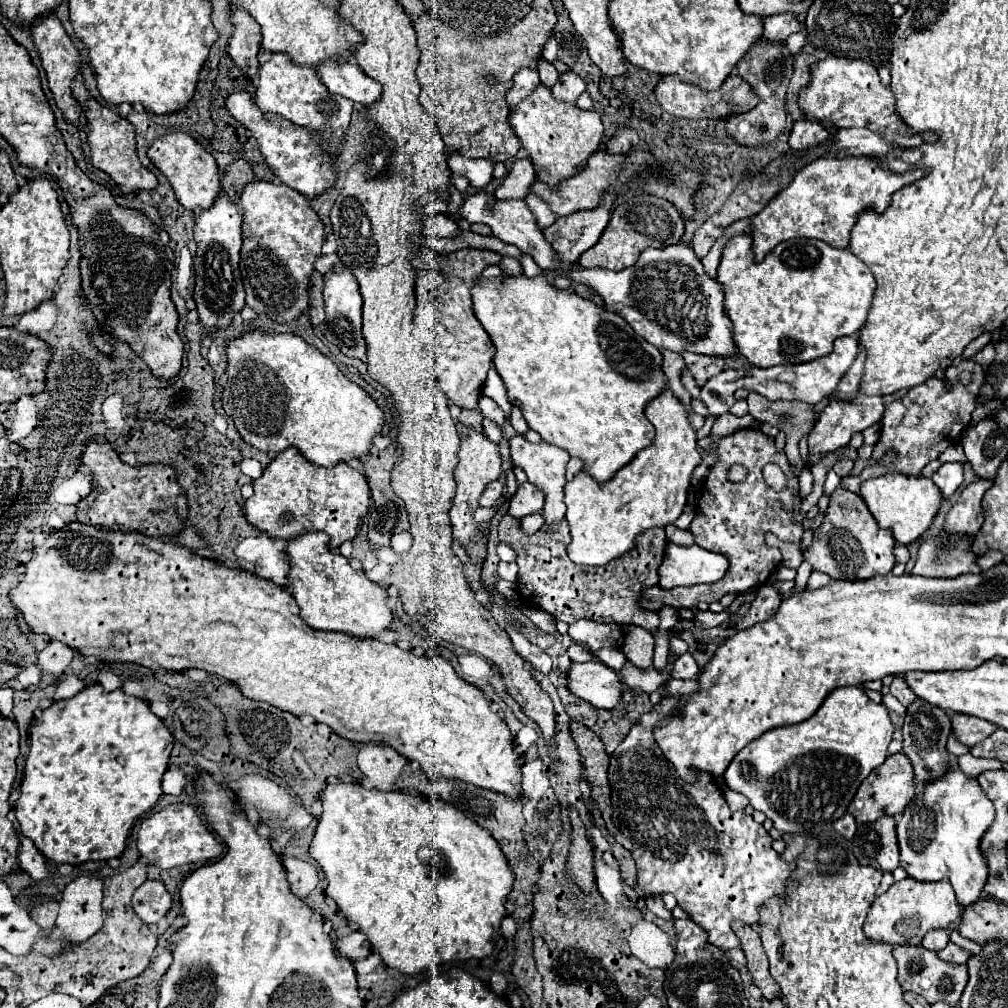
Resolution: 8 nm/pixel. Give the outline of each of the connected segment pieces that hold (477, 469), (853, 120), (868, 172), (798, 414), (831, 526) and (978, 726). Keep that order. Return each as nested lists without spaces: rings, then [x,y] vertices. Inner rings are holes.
[[[470,426],[462,428],[460,434],[460,448],[458,448],[458,464],[454,468],[454,480],[456,480],[456,494],[452,498],[452,510],[450,510],[450,520],[452,520],[452,530],[454,530],[454,538],[458,538],[460,544],[464,544],[470,552],[472,558],[482,558],[486,556],[486,544],[474,542],[476,534],[478,534],[478,526],[472,522],[472,514],[478,508],[478,498],[484,492],[484,486],[490,480],[498,480],[500,476],[500,446],[494,444],[488,436],[476,432]]]
[[[828,56],[816,62],[812,66],[810,86],[802,88],[798,104],[808,116],[816,120],[828,120],[838,128],[868,128],[878,134],[884,134],[888,142],[894,142],[904,148],[916,148],[918,144],[938,140],[934,132],[918,134],[906,128],[906,124],[902,122],[902,118],[898,118],[894,110],[894,94],[890,92],[890,86],[884,86],[876,68],[864,60]]]
[[[822,156],[814,160],[814,164],[802,168],[792,184],[770,200],[760,214],[752,216],[752,250],[756,262],[762,262],[766,252],[788,238],[816,238],[836,248],[848,248],[850,230],[862,210],[882,214],[890,206],[894,192],[902,190],[906,184],[914,184],[926,174],[928,168],[894,174],[872,158]]]
[[[750,392],[746,402],[750,408],[750,414],[758,422],[768,422],[788,436],[784,452],[786,452],[790,466],[794,468],[794,474],[798,478],[800,470],[804,466],[804,462],[798,454],[798,442],[802,436],[806,436],[812,430],[812,426],[818,420],[814,406],[810,406],[806,402],[782,402],[782,400],[770,402],[764,396],[754,394],[754,392]]]
[[[836,488],[836,492],[830,496],[826,518],[816,530],[816,538],[804,550],[804,560],[810,562],[814,570],[824,572],[834,580],[866,580],[878,574],[886,576],[894,568],[896,560],[892,548],[892,532],[878,528],[862,498],[844,488]]]
[[[962,714],[952,716],[952,730],[956,738],[968,748],[988,738],[996,728],[998,728],[996,724],[990,724],[988,720],[978,720],[974,716],[962,716]]]

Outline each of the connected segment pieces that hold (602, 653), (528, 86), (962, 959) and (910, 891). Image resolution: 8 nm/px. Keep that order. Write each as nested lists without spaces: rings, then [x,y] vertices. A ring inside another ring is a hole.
[[[602,648],[602,650],[592,652],[592,654],[594,654],[600,662],[608,664],[612,670],[620,670],[620,668],[624,666],[624,662],[626,662],[626,656],[624,656],[622,650],[618,650],[618,648],[610,648],[610,650]]]
[[[522,68],[518,70],[518,74],[514,74],[514,86],[508,90],[506,94],[506,100],[508,100],[508,106],[516,106],[522,98],[526,98],[536,86],[540,84],[538,80],[538,72],[534,68]]]
[[[948,942],[948,946],[942,948],[942,950],[938,950],[936,954],[938,954],[940,960],[944,960],[944,962],[952,962],[952,964],[966,964],[968,958],[970,958],[970,952],[958,948],[954,942]]]
[[[904,878],[900,882],[894,882],[884,894],[874,898],[864,922],[864,934],[874,942],[886,942],[892,946],[902,946],[902,944],[916,946],[922,942],[922,936],[928,930],[952,926],[958,918],[960,918],[960,908],[948,880],[922,884],[918,880]]]

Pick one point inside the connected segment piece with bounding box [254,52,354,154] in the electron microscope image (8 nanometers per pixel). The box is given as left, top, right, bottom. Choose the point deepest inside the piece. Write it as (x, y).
(295, 92)

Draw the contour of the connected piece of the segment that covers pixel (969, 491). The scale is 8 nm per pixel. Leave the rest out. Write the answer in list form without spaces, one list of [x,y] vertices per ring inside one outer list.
[[[976,480],[968,484],[960,492],[952,510],[948,512],[944,532],[956,536],[974,536],[984,522],[984,510],[980,500],[990,486],[992,486],[990,480]]]

